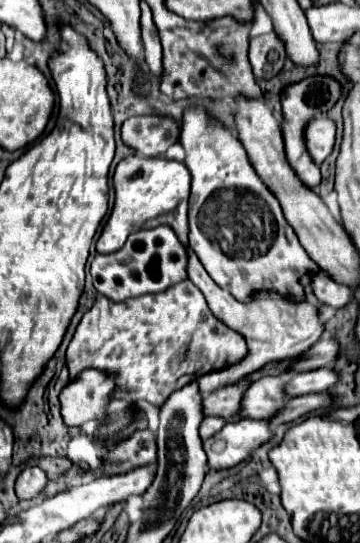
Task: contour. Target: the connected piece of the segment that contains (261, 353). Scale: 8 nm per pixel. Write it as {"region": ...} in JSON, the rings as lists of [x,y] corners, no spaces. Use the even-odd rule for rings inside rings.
{"region":[[[188,251],[188,279],[204,293],[206,303],[210,307],[210,311],[230,329],[238,331],[240,335],[244,335],[244,339],[248,341],[248,353],[246,357],[236,363],[234,367],[224,369],[222,375],[204,375],[200,377],[196,383],[202,389],[202,395],[212,393],[214,389],[226,385],[226,383],[236,383],[238,379],[242,379],[244,375],[260,369],[262,365],[266,365],[268,361],[284,361],[284,359],[294,359],[298,357],[298,353],[306,351],[312,343],[316,343],[324,331],[322,323],[318,321],[316,315],[316,307],[308,301],[292,301],[280,293],[276,293],[274,289],[268,291],[256,291],[250,295],[248,301],[238,301],[236,297],[232,297],[232,293],[228,293],[226,289],[222,289],[220,285],[216,285],[208,273],[204,273],[204,267],[200,265],[198,257],[194,251]]]}

